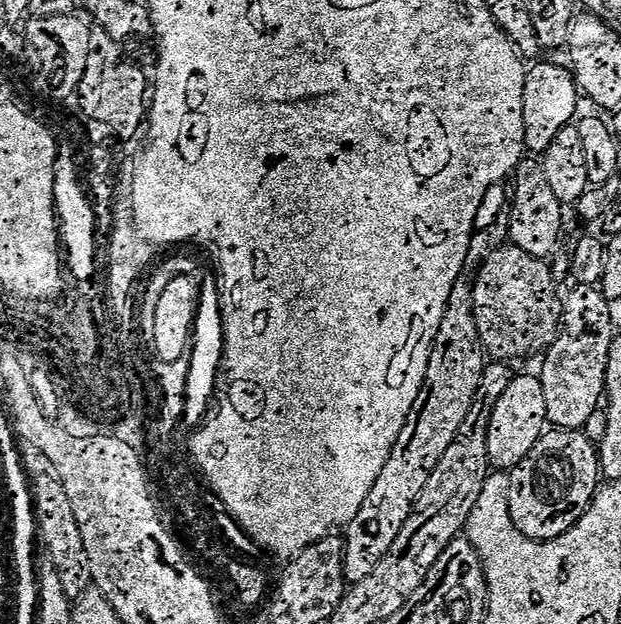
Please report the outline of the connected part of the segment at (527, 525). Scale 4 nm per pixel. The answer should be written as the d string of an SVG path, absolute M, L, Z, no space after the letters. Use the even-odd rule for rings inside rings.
M556 429L544 432L543 438L535 444L533 451L520 463L510 470L509 484L506 486L509 515L521 531L534 541L552 541L565 535L587 513L591 501L601 485L601 462L597 452L596 442L586 437L586 432L574 429Z

